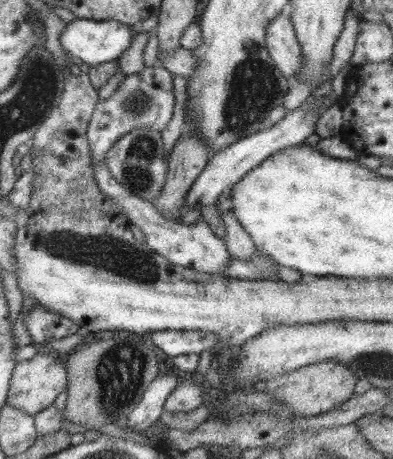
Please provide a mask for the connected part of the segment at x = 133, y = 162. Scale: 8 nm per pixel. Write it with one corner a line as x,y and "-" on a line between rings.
142,126
132,128
108,148
104,158
112,178
115,178
116,182
119,182
130,194
152,204
158,199
167,172
159,131

